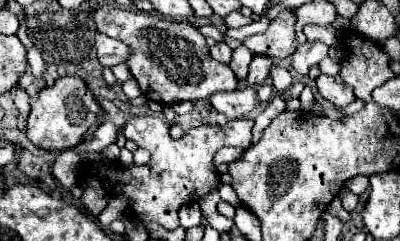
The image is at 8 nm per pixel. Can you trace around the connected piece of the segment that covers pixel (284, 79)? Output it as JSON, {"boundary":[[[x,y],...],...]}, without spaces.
{"boundary":[[[272,65],[270,75],[272,75],[272,79],[274,79],[274,87],[276,87],[278,91],[286,91],[286,89],[292,85],[292,75],[290,75],[286,69],[278,67],[278,65]]]}

